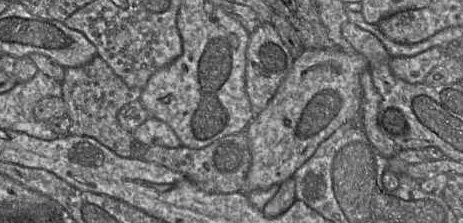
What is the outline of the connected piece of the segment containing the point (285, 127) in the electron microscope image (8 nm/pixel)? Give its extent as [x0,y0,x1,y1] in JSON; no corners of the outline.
[239,49,369,195]

